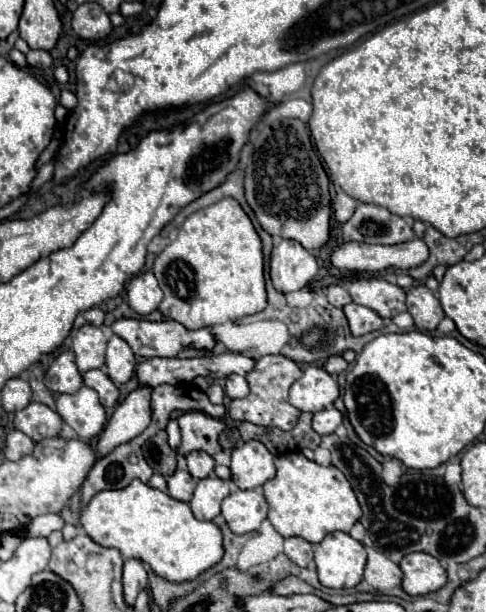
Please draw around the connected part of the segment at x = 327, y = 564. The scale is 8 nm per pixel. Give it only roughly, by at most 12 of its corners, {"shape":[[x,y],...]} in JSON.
{"shape":[[347,533],[315,545],[319,581],[351,589],[363,579],[365,547]]}

